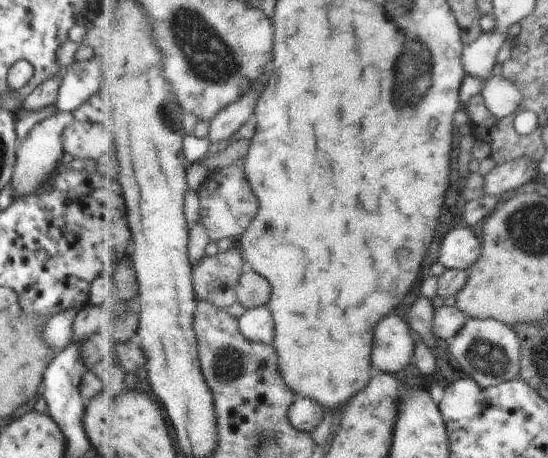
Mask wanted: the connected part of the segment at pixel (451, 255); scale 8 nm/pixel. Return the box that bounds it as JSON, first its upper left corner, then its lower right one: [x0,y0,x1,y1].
[439,226,483,269]

